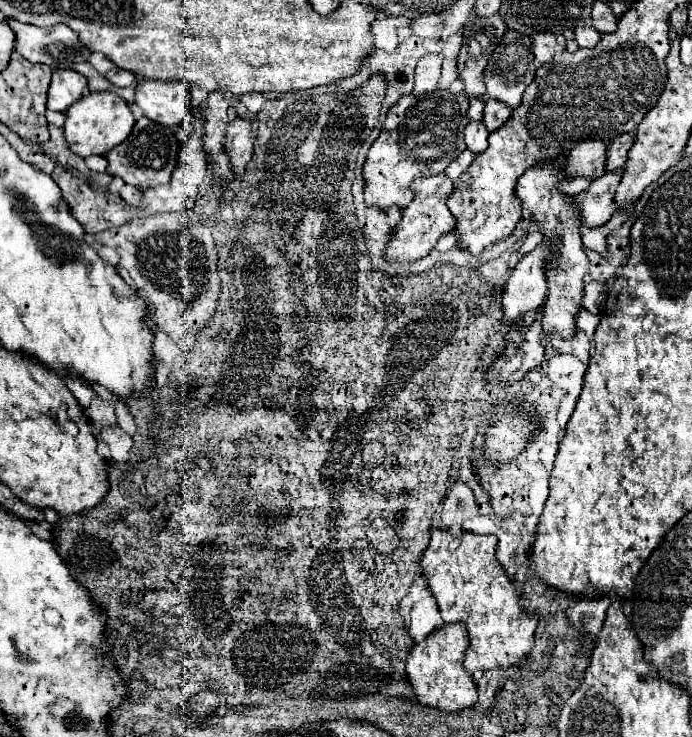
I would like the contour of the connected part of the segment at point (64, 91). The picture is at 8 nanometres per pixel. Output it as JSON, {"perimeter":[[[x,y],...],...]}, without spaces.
{"perimeter":[[[56,70],[48,90],[48,110],[66,112],[86,92],[86,78],[74,70]]]}

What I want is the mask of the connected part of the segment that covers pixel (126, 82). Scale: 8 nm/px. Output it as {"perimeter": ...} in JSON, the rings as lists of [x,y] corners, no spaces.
{"perimeter":[[[112,66],[104,76],[106,76],[114,86],[130,86],[130,84],[136,82],[136,78],[134,78],[132,72],[122,70],[122,68],[118,68],[118,66]]]}

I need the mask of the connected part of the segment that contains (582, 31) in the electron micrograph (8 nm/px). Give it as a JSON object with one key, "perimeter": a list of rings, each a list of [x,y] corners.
{"perimeter":[[[582,26],[582,28],[576,28],[576,42],[582,46],[582,48],[594,48],[598,42],[600,42],[602,34],[594,28],[594,26]]]}

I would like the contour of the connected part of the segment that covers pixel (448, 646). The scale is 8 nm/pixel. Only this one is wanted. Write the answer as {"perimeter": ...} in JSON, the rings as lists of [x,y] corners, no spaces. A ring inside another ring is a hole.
{"perimeter":[[[450,624],[444,626],[442,632],[434,632],[434,636],[428,636],[422,644],[412,646],[406,660],[406,676],[412,684],[416,700],[422,706],[432,706],[452,714],[476,704],[476,684],[472,682],[472,676],[462,668],[462,652],[466,650],[466,644],[466,628],[462,628],[462,624]]]}

